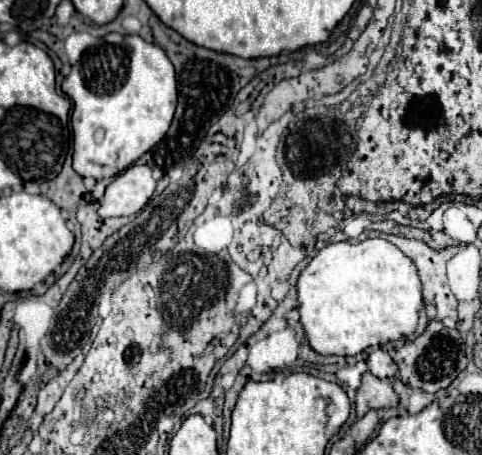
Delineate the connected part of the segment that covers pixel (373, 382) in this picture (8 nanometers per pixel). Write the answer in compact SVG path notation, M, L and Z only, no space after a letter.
M364 372L362 386L356 394L356 414L362 418L368 410L380 410L380 408L398 408L398 394L390 386L390 382L384 382L370 372Z

